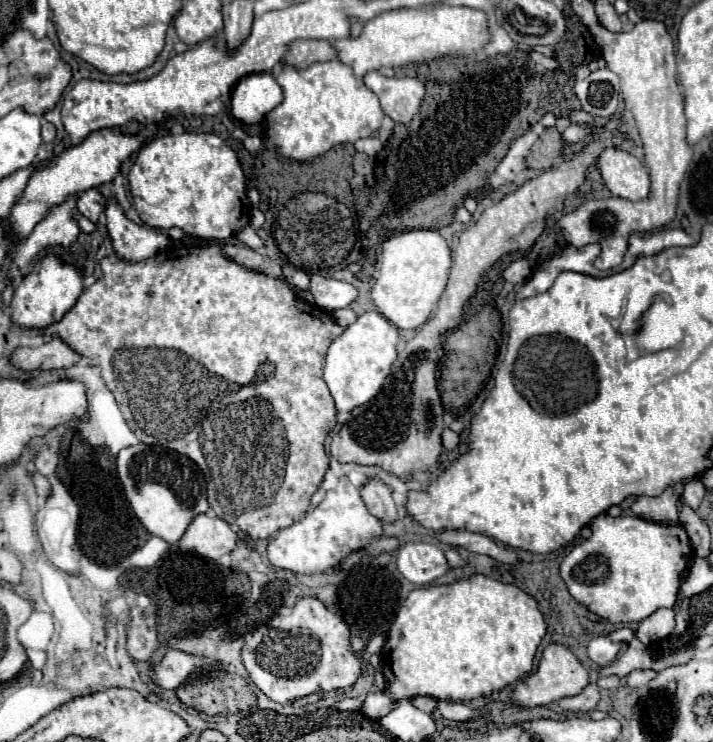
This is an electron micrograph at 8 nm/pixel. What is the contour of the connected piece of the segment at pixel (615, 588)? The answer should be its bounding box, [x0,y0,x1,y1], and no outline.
[560,515,692,623]

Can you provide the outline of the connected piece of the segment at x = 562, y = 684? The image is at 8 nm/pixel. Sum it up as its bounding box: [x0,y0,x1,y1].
[510,643,588,709]

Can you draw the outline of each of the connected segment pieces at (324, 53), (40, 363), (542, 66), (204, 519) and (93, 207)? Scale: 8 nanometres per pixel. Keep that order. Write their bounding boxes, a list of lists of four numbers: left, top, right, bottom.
[[282,41,336,69],[10,337,80,371],[529,50,558,73],[180,513,238,559],[76,189,106,223]]

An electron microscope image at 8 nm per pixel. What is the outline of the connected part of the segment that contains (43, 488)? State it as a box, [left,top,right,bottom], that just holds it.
[32,471,50,497]

